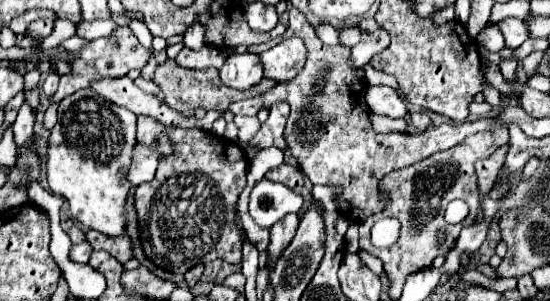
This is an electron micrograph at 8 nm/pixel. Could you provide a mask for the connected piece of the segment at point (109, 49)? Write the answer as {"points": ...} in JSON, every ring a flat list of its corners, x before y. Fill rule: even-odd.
{"points":[[119,27,115,31,115,41,117,43,103,43,103,41,93,41,89,47,85,47,83,51,77,51,77,59,75,61,69,61,73,71,71,75,67,77,61,77,59,81,59,89,57,93,51,97,51,101,61,101,65,99,67,95,75,93,77,89,83,89,83,87,89,87,89,83,93,79,99,79,99,77,107,77,107,75,125,75,129,73,131,69,143,69,147,65,147,61,151,59,153,55,153,49,145,49,137,37,133,35,133,31,129,27]]}

